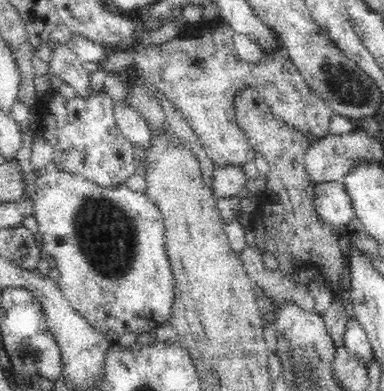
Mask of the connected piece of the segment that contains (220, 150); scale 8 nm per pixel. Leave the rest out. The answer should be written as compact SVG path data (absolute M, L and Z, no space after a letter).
M218 18L216 21L202 20L199 24L188 28L186 33L167 42L148 46L139 45L135 48L133 56L136 78L149 87L159 88L159 92L167 96L167 100L171 100L171 105L175 104L176 112L179 112L187 123L191 124L191 129L203 144L205 153L215 166L242 166L247 160L254 158L255 150L246 141L245 132L241 130L235 111L236 95L247 87L253 87L259 92L263 101L271 108L273 116L297 127L311 141L328 136L334 111L310 90L293 62L282 51L275 51L273 48L265 51L259 63L243 61L235 49L234 34L234 30Z

